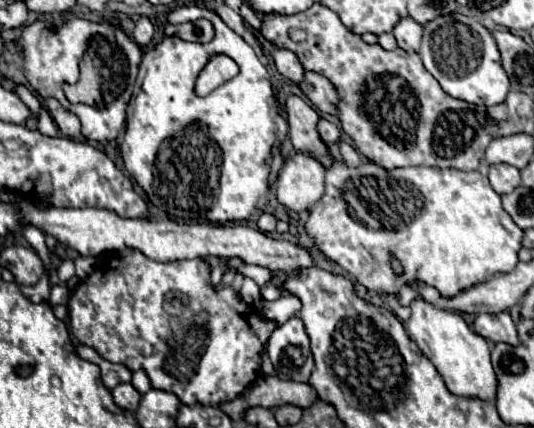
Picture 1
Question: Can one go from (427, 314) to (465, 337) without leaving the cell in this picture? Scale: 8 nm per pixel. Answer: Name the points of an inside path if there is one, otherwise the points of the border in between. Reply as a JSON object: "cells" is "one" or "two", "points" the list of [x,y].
{"cells":"one","points":[[449,325]]}

